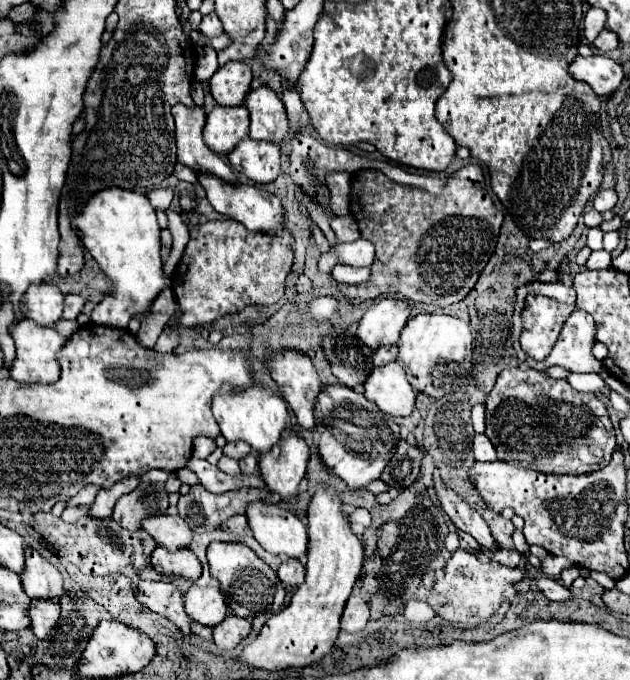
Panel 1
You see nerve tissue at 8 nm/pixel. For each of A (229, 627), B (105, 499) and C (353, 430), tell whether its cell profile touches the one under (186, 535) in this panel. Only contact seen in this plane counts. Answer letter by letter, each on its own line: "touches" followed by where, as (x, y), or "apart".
A: apart
B: apart
C: apart

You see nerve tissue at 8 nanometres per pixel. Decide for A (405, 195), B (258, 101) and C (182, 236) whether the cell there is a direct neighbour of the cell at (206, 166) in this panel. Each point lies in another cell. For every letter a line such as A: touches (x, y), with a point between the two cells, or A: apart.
A: apart
B: apart
C: apart

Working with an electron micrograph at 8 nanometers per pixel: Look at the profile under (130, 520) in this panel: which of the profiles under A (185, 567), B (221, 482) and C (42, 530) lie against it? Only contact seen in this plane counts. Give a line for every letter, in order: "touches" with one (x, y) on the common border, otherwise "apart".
A: apart
B: apart
C: touches (123, 526)

